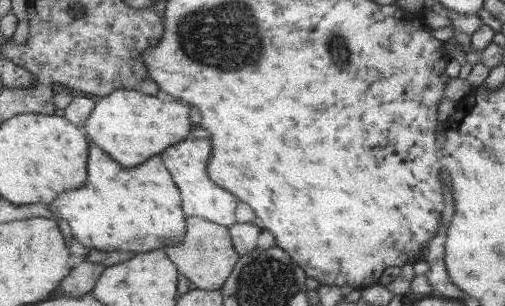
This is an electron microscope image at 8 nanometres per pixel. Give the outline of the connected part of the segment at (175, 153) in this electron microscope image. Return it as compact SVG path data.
M190 137L167 148L160 155L165 160L164 164L169 168L169 172L173 172L173 180L176 181L177 188L180 189L185 214L188 217L199 216L231 228L237 223L235 210L237 210L239 200L237 200L237 196L233 196L225 188L217 186L212 178L209 178L207 166L211 160L211 150L213 150L213 146L209 140Z

